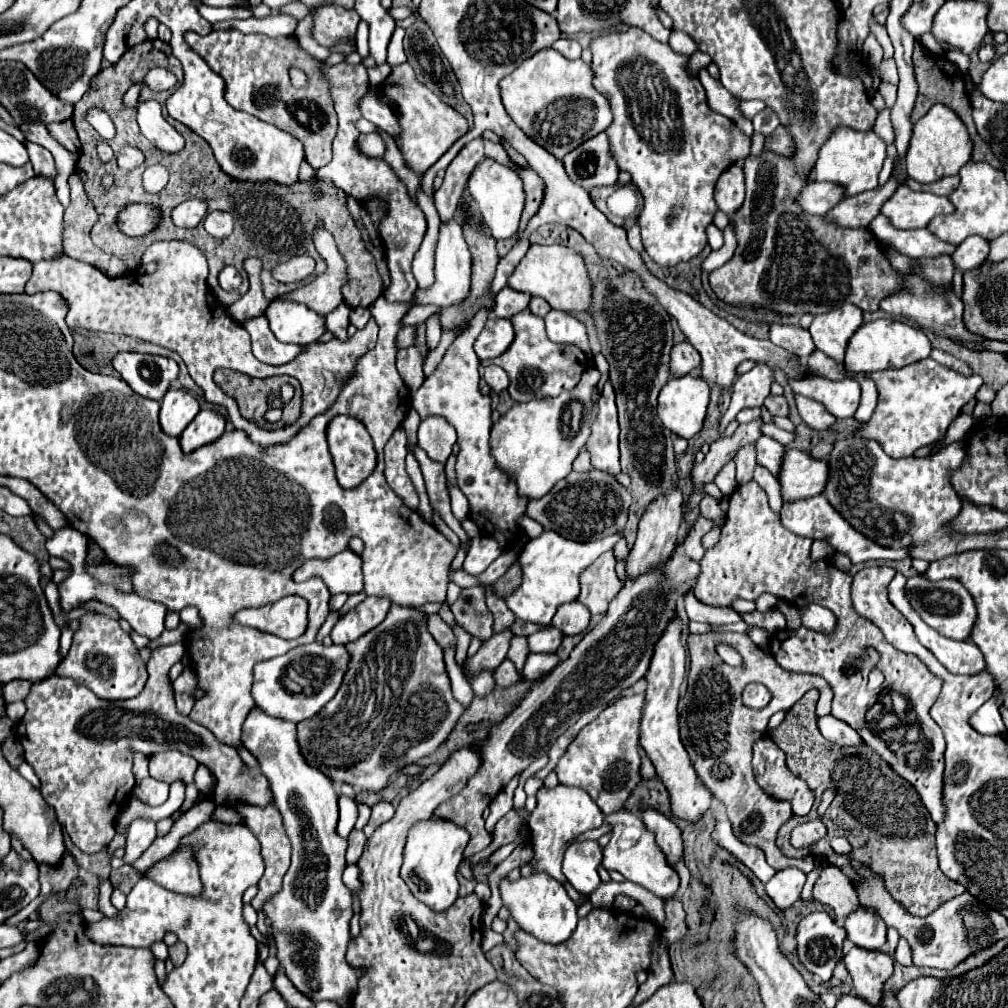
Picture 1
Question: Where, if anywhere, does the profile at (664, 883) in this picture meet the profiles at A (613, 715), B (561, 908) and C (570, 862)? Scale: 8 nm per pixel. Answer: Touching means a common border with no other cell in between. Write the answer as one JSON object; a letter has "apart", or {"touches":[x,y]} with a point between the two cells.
{"A":{"touches":[614,812]},"B":"apart","C":{"touches":[603,856]}}

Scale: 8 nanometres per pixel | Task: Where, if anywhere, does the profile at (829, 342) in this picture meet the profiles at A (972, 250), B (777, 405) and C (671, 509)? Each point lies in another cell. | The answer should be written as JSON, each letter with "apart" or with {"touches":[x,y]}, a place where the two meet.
{"A":"apart","B":"apart","C":"apart"}

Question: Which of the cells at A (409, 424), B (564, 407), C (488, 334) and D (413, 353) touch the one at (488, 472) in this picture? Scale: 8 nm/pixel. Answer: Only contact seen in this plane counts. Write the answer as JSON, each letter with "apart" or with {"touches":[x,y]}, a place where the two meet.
{"A":{"touches":[417,413]},"B":{"touches":[502,468]},"C":{"touches":[476,339]},"D":{"touches":[419,386]}}

